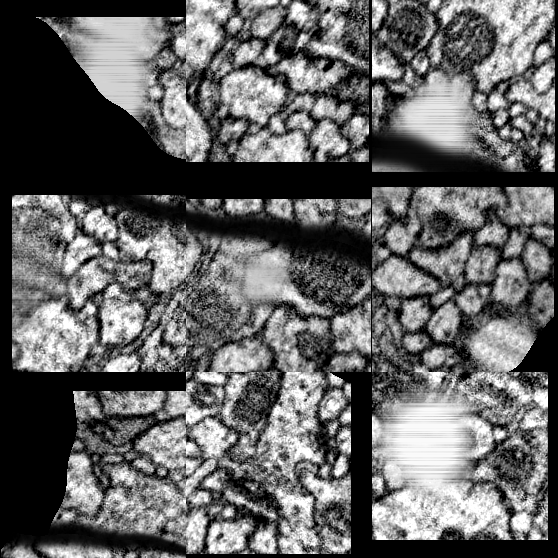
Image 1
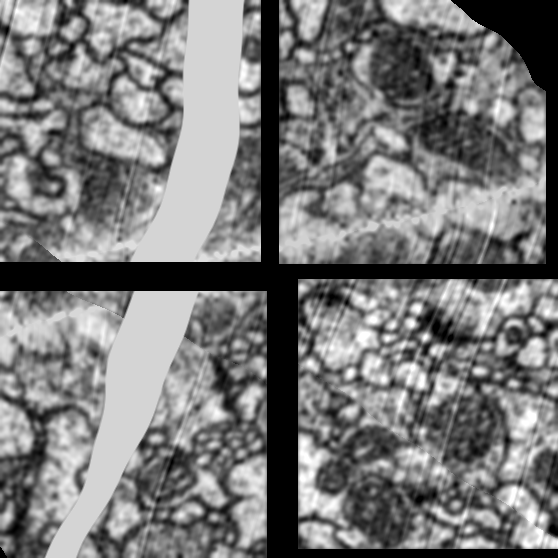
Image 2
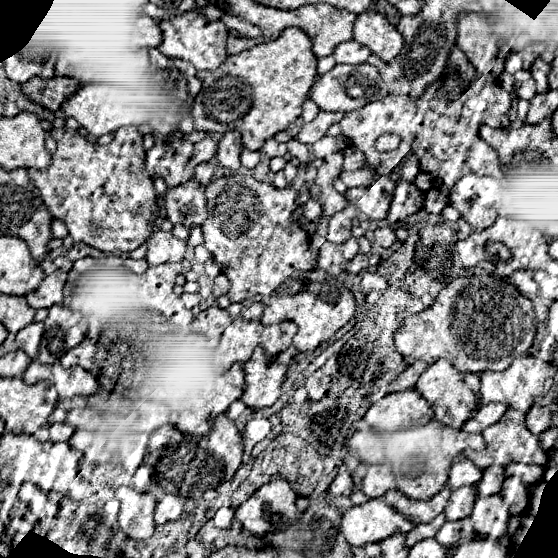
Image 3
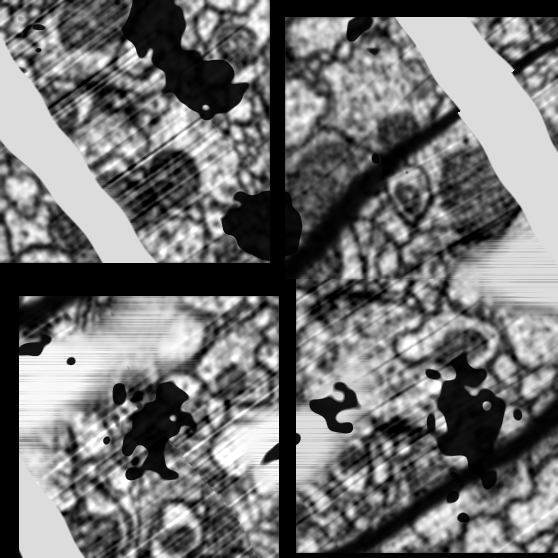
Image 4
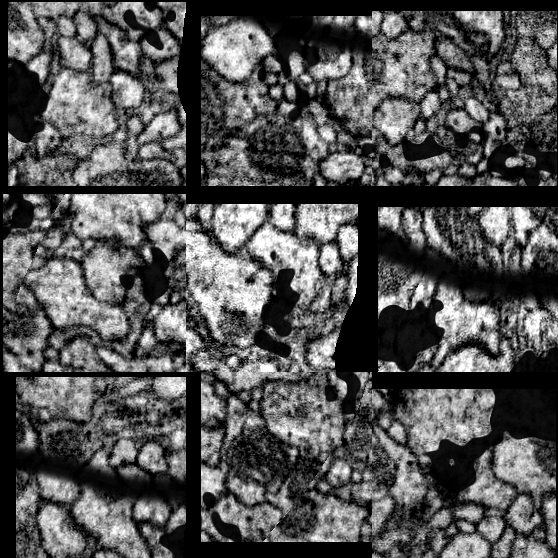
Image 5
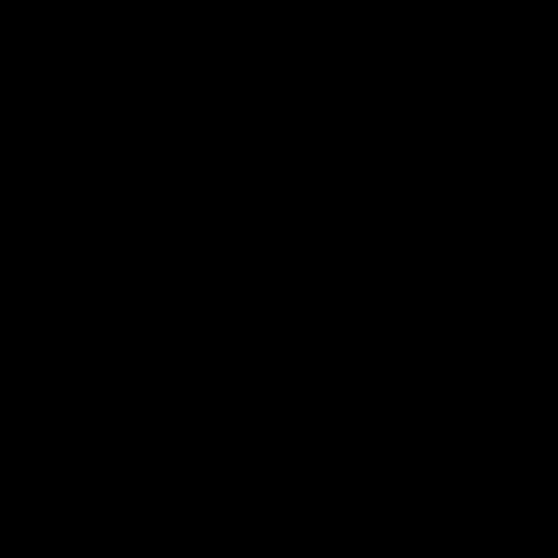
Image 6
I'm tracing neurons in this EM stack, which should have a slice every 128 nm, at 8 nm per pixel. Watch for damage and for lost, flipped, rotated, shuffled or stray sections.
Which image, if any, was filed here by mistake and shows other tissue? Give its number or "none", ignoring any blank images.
none

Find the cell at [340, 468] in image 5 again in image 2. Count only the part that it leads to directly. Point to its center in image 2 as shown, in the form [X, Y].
[344, 415]

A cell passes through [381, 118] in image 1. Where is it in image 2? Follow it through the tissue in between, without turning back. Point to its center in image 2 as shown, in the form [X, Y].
[462, 435]

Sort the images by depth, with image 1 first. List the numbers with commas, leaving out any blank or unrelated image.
1, 3, 4, 5, 2

